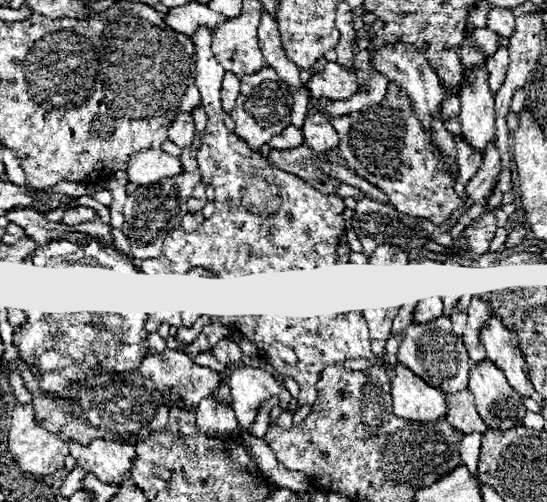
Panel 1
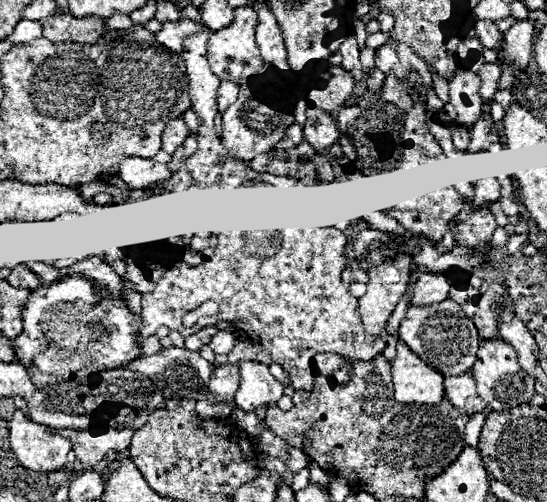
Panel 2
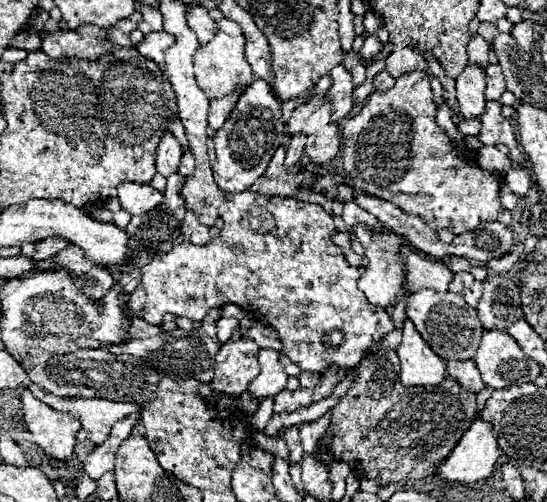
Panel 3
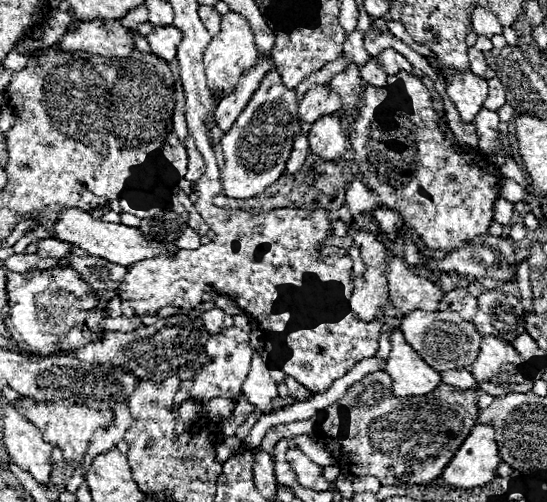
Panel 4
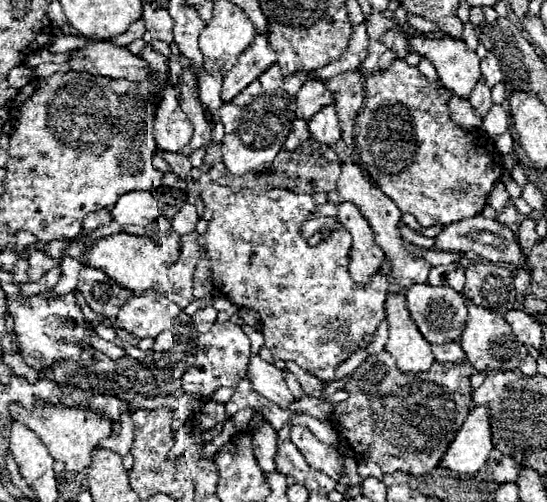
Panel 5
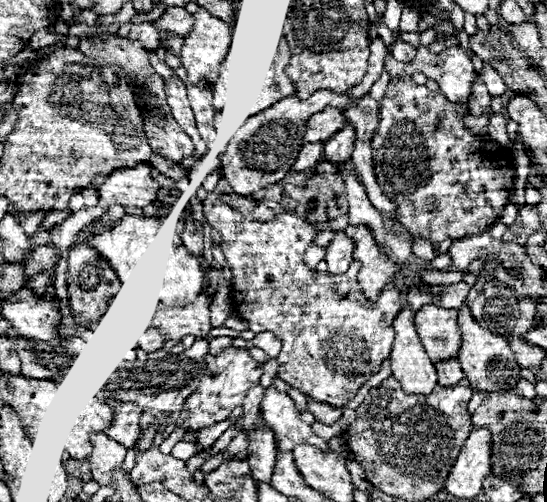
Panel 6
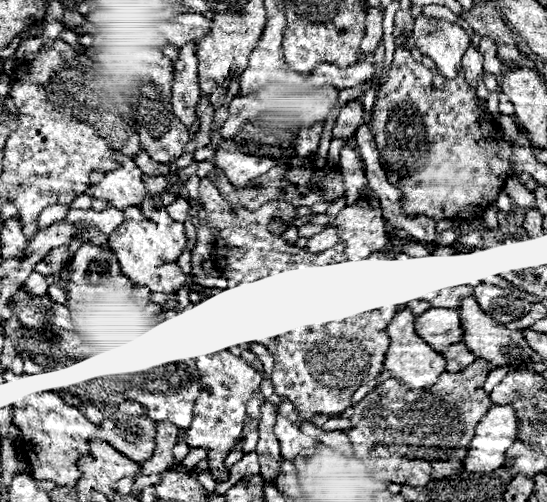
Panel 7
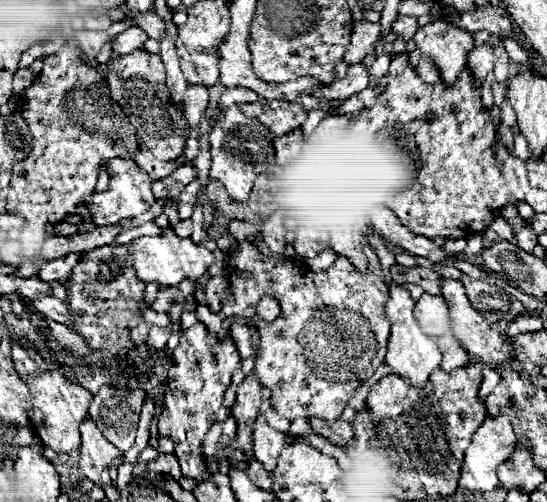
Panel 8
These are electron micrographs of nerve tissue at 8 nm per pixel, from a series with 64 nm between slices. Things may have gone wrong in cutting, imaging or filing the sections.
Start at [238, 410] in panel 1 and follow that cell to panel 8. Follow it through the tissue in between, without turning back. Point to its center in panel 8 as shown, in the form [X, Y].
[268, 443]

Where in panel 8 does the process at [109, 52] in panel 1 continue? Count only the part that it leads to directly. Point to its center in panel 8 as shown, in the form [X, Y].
[77, 128]

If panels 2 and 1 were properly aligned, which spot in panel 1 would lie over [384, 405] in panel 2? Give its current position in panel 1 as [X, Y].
[383, 420]

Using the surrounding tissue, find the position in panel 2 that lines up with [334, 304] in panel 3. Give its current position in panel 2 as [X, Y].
[326, 329]

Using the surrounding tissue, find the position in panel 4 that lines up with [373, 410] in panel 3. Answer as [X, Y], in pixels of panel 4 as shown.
[363, 414]

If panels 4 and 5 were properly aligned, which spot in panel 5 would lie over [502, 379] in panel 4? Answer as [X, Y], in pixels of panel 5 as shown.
[493, 358]

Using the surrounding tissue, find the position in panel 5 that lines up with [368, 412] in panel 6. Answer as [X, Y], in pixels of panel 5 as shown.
[361, 390]

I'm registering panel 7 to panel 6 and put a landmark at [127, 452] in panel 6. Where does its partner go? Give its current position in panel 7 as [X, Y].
[139, 466]

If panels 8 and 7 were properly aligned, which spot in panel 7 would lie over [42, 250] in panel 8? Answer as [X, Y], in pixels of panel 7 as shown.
[38, 239]

